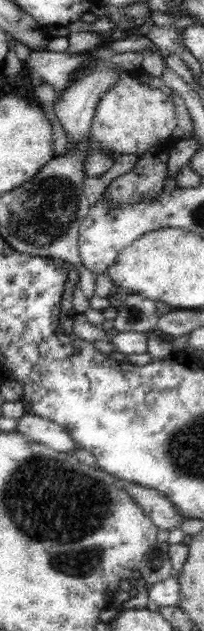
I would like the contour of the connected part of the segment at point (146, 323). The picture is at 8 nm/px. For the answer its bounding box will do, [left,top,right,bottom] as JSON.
[113,293,159,332]

